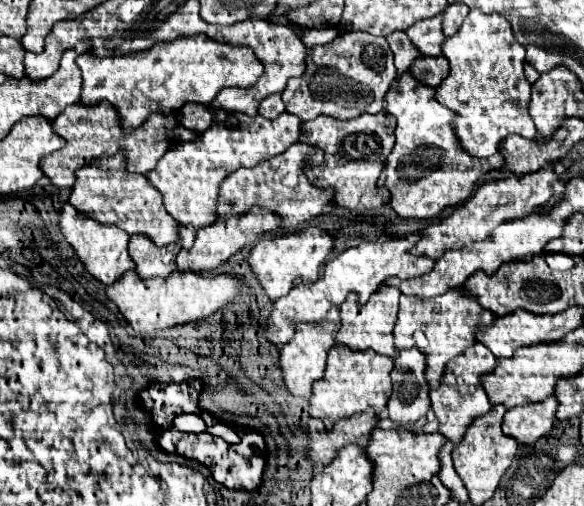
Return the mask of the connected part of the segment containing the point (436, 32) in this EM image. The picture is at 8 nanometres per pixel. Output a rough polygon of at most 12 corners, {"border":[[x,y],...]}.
{"border":[[417,21],[405,33],[421,55],[441,55],[441,21]]}

